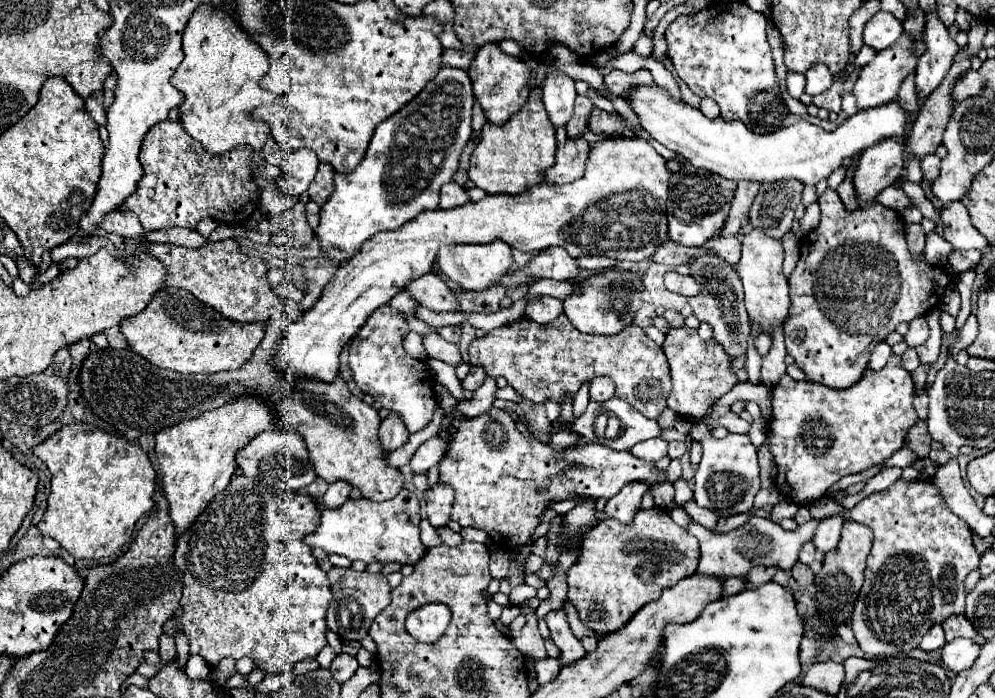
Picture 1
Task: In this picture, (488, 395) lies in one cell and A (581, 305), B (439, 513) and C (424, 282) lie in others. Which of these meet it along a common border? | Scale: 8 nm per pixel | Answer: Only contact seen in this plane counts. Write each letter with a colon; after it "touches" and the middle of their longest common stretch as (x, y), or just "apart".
A: apart
B: apart
C: apart

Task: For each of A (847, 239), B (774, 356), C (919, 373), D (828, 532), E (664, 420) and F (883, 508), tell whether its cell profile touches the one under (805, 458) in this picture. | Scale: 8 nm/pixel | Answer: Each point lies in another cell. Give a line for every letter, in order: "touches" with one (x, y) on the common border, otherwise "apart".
A: touches (837, 388)
B: touches (779, 380)
C: touches (912, 380)
D: apart
E: apart
F: apart

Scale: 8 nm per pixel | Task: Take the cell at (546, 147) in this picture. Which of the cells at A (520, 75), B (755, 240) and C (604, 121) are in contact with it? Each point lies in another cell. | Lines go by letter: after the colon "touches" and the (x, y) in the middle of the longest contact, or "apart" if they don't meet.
A: touches (513, 113)
B: apart
C: apart

